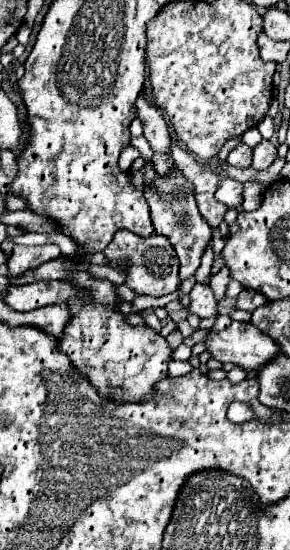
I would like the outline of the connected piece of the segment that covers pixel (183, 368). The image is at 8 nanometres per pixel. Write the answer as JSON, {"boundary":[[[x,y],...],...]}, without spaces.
{"boundary":[[[170,360],[170,364],[168,364],[168,374],[170,374],[172,378],[176,378],[176,376],[186,376],[190,370],[192,370],[192,366],[190,366],[188,362]]]}

